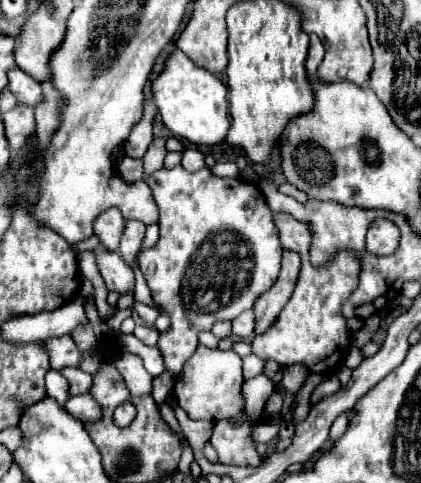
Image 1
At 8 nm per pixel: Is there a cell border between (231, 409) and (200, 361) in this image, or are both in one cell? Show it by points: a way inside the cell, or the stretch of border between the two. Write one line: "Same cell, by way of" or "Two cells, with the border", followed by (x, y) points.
Same cell, by way of (199, 367)

